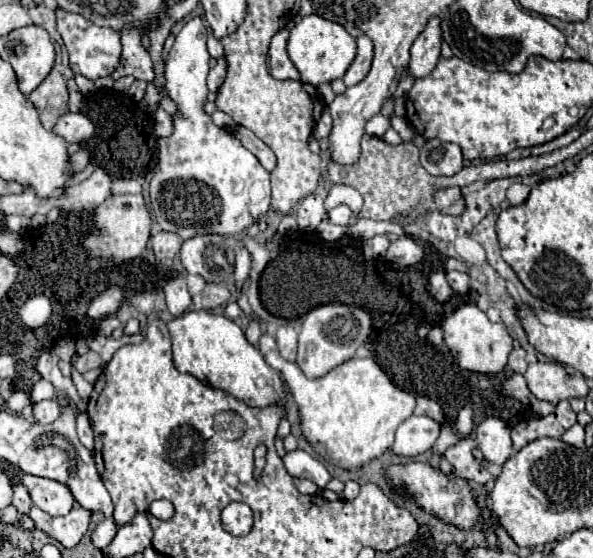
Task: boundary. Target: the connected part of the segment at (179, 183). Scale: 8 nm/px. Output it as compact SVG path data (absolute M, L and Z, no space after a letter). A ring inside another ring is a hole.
M193 16L185 26L183 26L183 30L175 36L175 44L173 44L173 48L171 48L171 52L169 52L169 58L167 58L167 66L165 66L165 78L167 78L167 84L165 84L165 88L167 88L167 94L169 94L169 98L177 104L177 108L179 108L179 116L175 116L173 118L173 134L169 136L169 138L159 138L159 172L153 176L153 180L151 180L151 210L153 210L153 214L155 214L155 220L159 222L159 226L163 228L163 230L167 230L167 232L175 232L175 234L179 234L183 240L187 240L187 238L191 238L191 236L195 236L195 234L237 234L237 232L241 232L243 228L247 228L247 226L251 226L255 220L259 220L263 214L267 214L269 212L269 200L271 200L271 186L269 186L269 172L259 164L259 160L249 152L249 150L245 150L241 144L239 144L239 140L231 134L231 132L227 132L227 130L223 130L223 128L217 128L213 122L211 122L211 116L209 114L205 114L203 112L203 104L207 102L207 84L205 84L205 80L207 80L207 72L209 72L209 60L211 60L211 56L209 56L209 52L207 52L207 26L205 26L205 20L203 20L203 16Z

